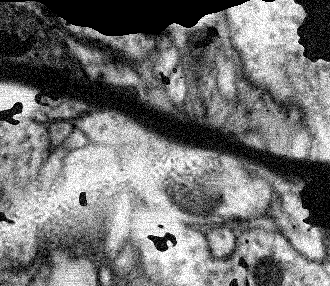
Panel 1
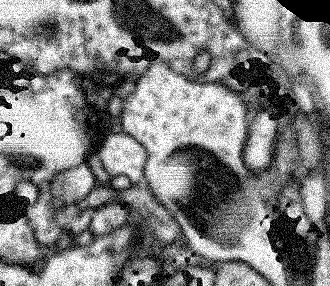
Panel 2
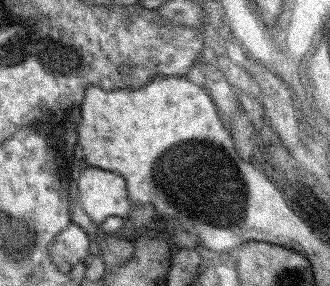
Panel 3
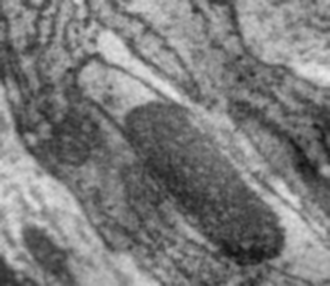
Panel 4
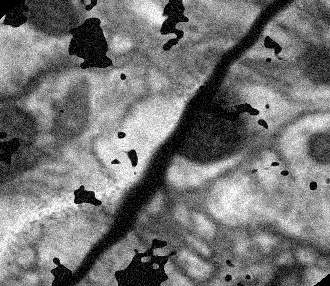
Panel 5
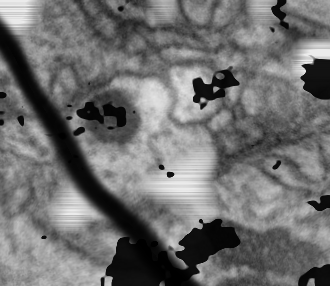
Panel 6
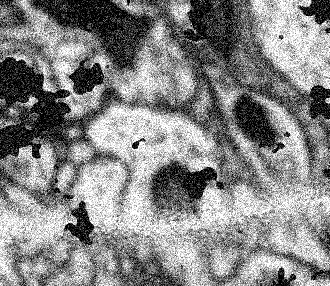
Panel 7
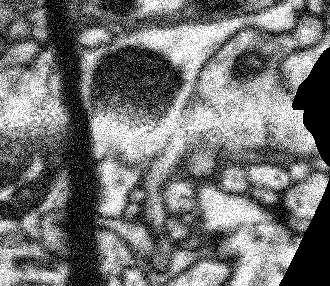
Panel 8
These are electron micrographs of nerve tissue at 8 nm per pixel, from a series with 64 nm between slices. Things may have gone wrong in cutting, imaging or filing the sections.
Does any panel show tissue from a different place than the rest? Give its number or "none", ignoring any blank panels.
4

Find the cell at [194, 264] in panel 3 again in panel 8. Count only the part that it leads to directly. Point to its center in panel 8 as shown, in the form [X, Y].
[234, 177]

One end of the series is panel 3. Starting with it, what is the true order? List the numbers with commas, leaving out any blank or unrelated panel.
3, 2, 8, 5, 1, 7, 6

